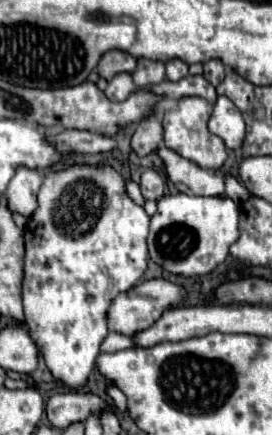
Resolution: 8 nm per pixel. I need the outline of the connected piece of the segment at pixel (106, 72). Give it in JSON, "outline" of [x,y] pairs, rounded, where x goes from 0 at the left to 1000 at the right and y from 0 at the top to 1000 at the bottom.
{"outline":[[[408,115],[408,120],[379,124],[379,133],[364,138],[364,152],[357,152],[364,175],[386,179],[386,184],[401,184],[401,179],[460,166],[460,138],[467,138],[467,166],[482,170],[489,156],[496,156],[496,147],[504,147],[504,138],[489,129],[445,120],[445,115]]]}

